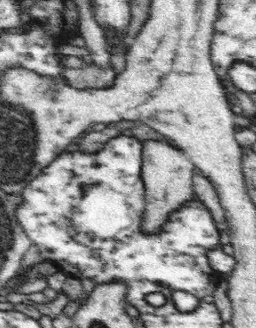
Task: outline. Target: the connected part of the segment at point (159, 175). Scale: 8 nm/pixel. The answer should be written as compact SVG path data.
M150 139L143 142L142 148L142 182L145 190L145 210L144 222L142 222L142 232L146 234L157 233L171 212L180 210L186 202L195 199L193 182L194 163L184 154L184 151L166 140Z

